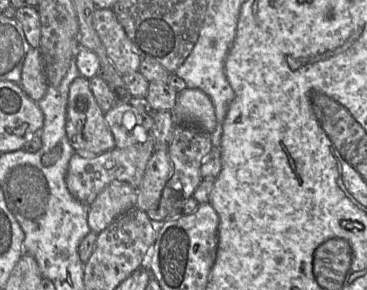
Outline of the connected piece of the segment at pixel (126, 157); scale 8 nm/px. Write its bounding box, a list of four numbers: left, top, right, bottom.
[66,103,155,206]

